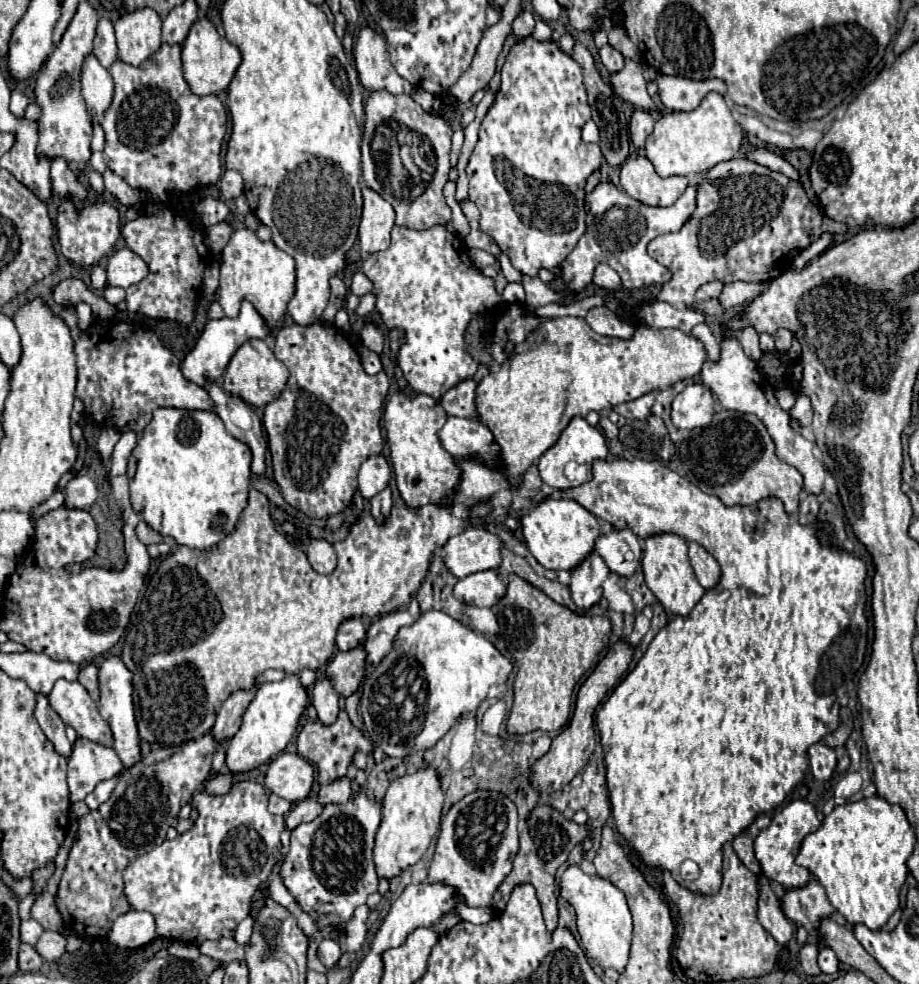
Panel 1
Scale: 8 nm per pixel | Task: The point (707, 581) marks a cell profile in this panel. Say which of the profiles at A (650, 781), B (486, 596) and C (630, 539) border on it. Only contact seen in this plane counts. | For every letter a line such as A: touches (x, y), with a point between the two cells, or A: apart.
A: touches (713, 558)
B: apart
C: apart

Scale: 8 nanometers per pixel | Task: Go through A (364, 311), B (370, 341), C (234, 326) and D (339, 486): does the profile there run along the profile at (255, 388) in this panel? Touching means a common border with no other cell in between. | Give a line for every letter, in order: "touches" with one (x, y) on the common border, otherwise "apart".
A: apart
B: apart
C: touches (236, 350)
D: touches (287, 379)

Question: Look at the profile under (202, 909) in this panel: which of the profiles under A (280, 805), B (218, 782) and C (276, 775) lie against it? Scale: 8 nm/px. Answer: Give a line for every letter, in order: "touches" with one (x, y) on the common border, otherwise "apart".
A: touches (272, 812)
B: touches (218, 795)
C: touches (264, 786)

